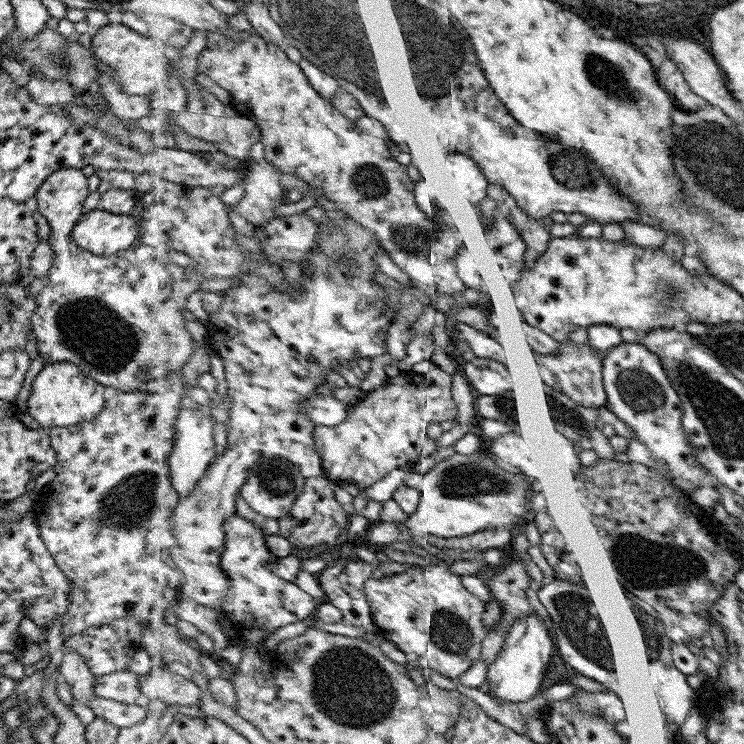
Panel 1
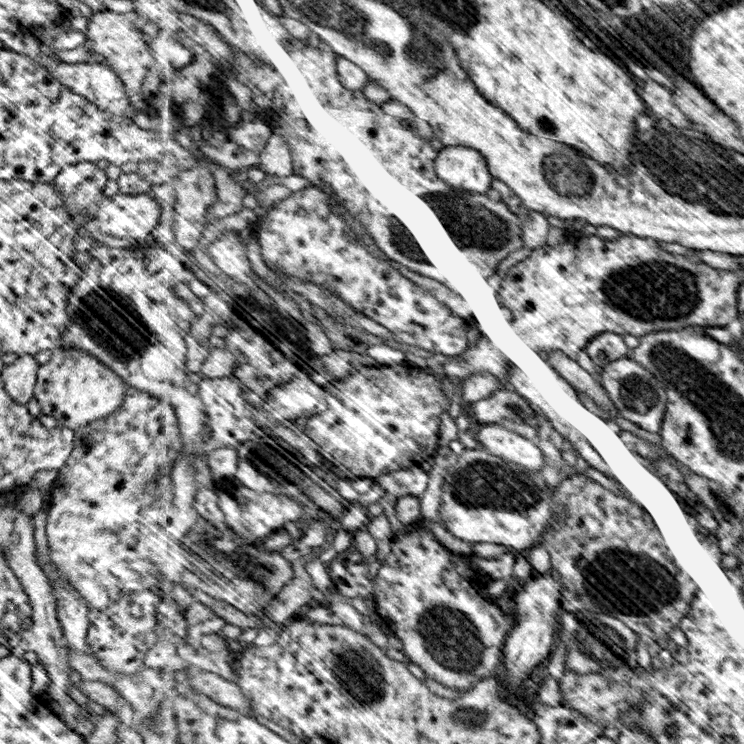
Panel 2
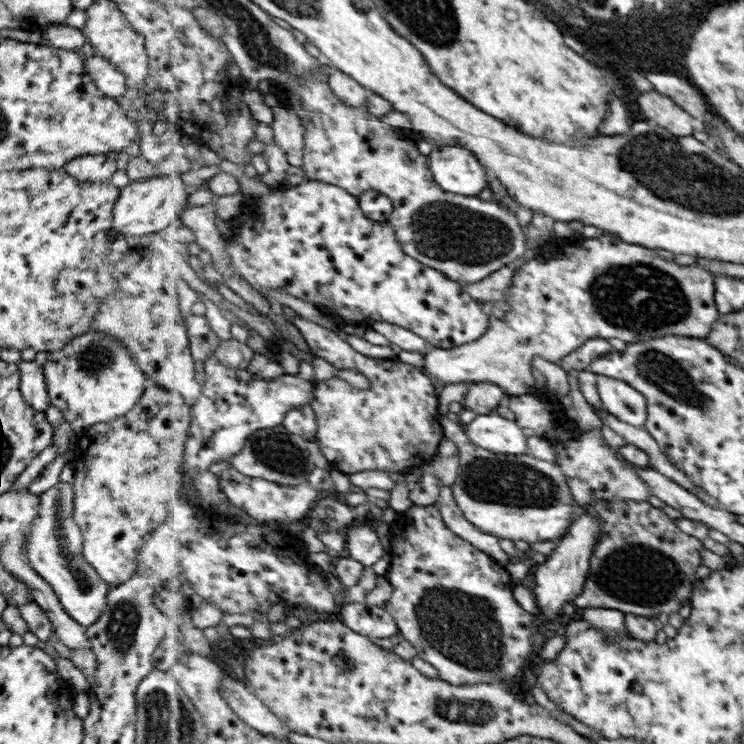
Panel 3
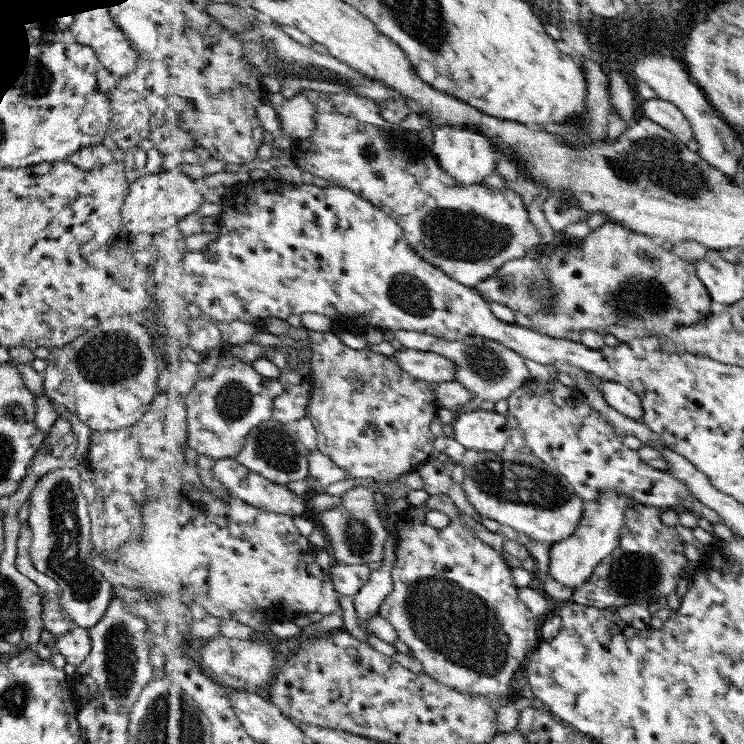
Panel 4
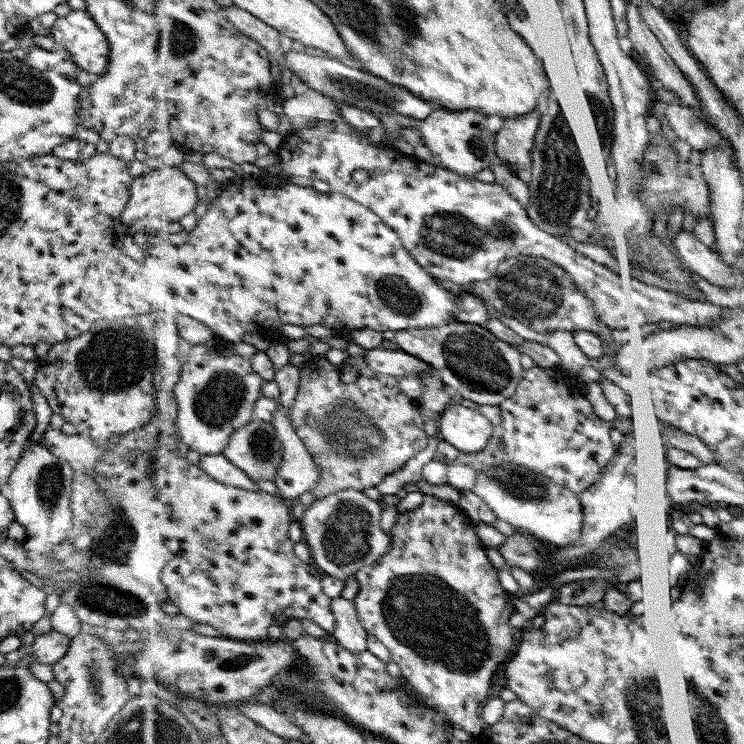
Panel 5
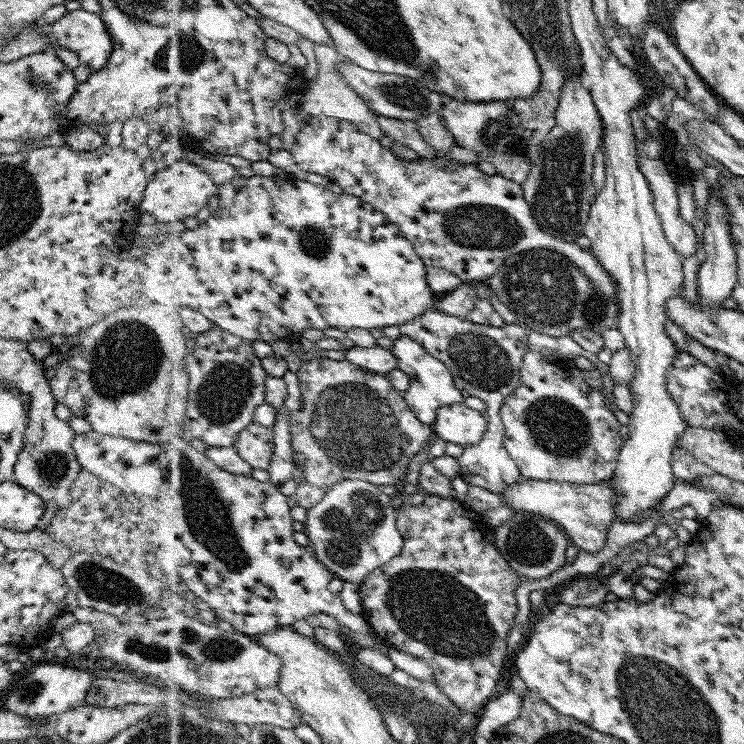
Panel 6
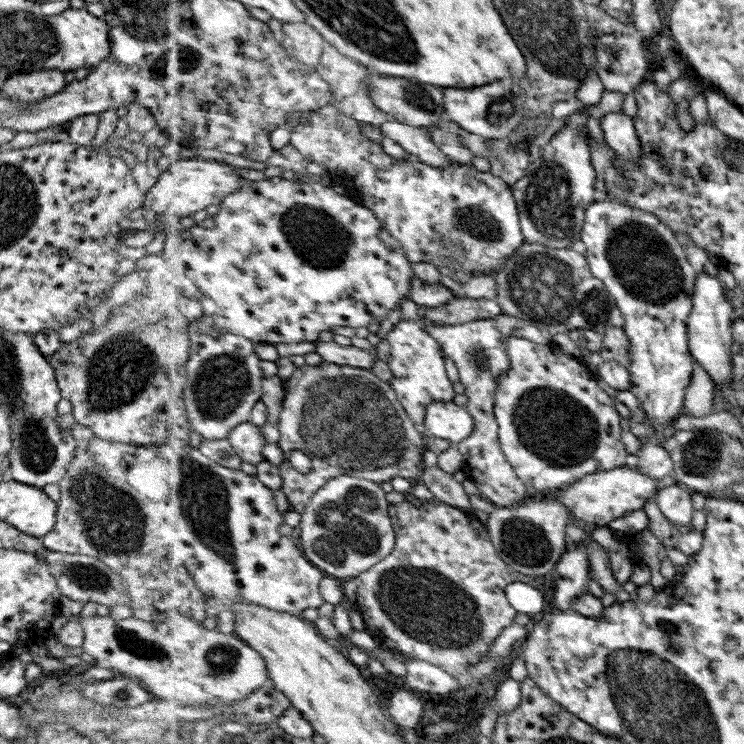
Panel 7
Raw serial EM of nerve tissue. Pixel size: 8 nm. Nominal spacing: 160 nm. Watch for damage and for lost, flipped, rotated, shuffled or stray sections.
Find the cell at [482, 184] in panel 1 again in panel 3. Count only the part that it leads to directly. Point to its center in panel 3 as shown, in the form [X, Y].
[457, 170]

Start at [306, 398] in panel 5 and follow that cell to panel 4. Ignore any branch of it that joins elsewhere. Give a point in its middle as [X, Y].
[388, 428]

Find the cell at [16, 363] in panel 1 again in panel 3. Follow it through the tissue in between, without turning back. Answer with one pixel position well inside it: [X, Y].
[32, 386]

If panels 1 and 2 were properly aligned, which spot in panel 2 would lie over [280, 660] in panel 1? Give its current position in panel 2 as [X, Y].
[295, 647]

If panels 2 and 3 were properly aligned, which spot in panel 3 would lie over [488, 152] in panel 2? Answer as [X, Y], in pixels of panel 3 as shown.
[477, 160]

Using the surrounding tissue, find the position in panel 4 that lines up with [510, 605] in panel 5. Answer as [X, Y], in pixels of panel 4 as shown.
[523, 602]

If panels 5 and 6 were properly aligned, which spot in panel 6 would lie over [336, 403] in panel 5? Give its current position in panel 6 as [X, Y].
[343, 401]

